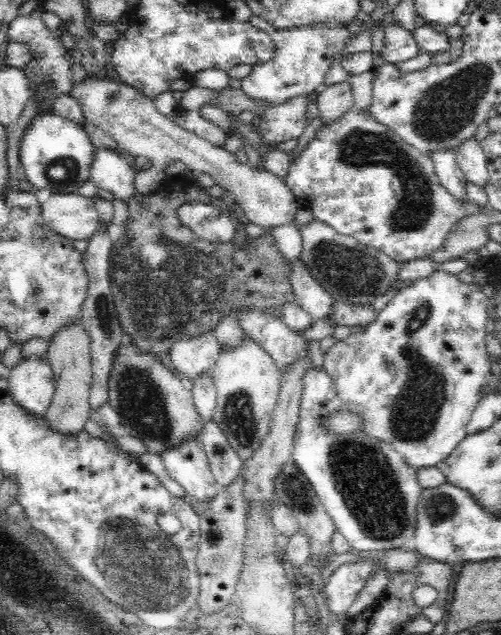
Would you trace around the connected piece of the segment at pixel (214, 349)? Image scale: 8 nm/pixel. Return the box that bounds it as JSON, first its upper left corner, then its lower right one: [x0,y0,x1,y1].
[171,333,223,387]

